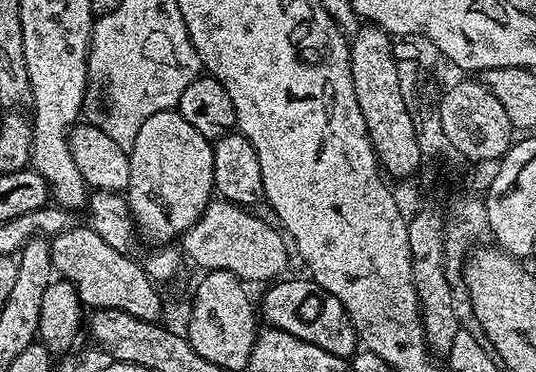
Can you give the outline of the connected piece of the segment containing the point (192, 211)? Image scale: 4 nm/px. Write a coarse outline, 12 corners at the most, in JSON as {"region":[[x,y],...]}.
{"region":[[176,109],[128,148],[135,228],[170,245],[215,194],[214,145]]}

